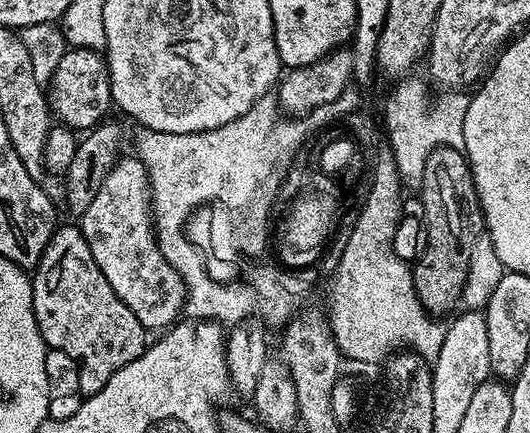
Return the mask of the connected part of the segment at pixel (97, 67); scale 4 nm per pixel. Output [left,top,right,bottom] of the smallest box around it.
[46,48,113,132]

